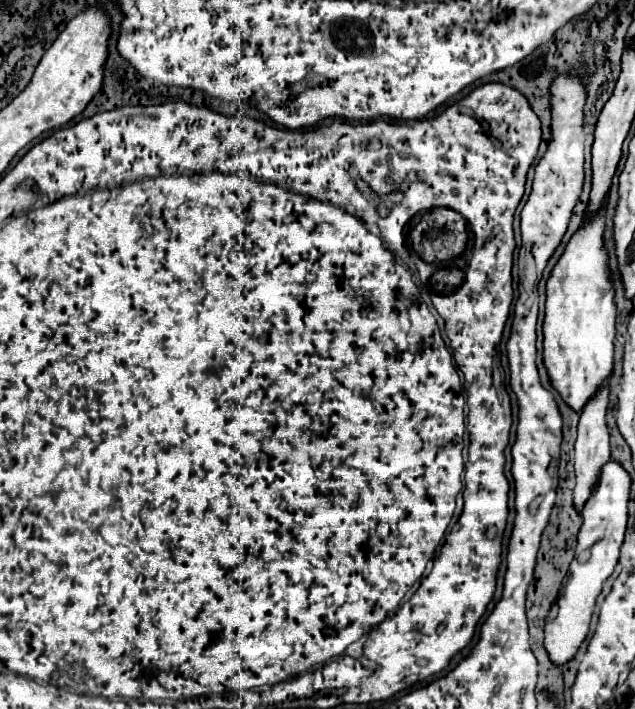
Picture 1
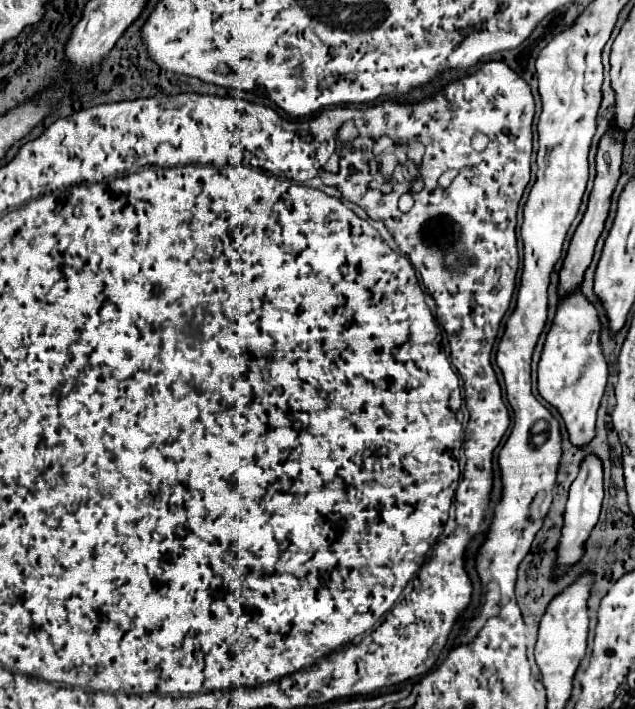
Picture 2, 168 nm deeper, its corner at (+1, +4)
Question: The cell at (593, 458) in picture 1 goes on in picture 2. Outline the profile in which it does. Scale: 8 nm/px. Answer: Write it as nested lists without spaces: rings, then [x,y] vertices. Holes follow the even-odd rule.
[[[589,453],[585,455],[585,459],[581,461],[579,467],[579,475],[571,485],[569,491],[569,499],[567,499],[567,509],[565,509],[565,525],[563,525],[563,535],[559,541],[559,561],[557,561],[557,575],[563,573],[565,567],[569,567],[571,563],[575,563],[581,557],[583,551],[583,543],[589,537],[591,529],[595,527],[597,519],[599,519],[599,511],[601,511],[601,501],[603,501],[603,461]]]

